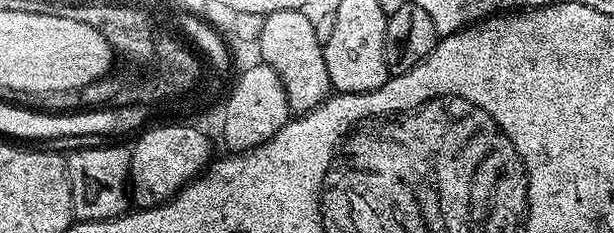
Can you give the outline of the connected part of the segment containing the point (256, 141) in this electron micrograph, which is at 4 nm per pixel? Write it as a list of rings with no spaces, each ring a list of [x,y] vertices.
[[[263,62],[241,72],[224,106],[226,122],[222,143],[234,153],[243,153],[260,147],[272,139],[288,123],[292,112],[286,99],[285,86],[273,67]]]

